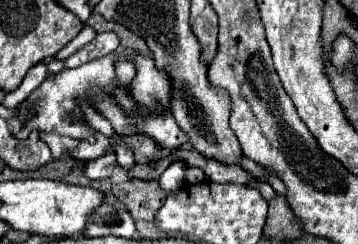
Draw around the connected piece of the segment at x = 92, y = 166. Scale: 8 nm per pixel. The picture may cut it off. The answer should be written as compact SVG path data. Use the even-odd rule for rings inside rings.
M108 153L108 155L104 155L104 157L88 163L88 167L86 167L86 177L90 177L90 179L110 177L114 165L116 165L116 155L114 155L114 153Z

